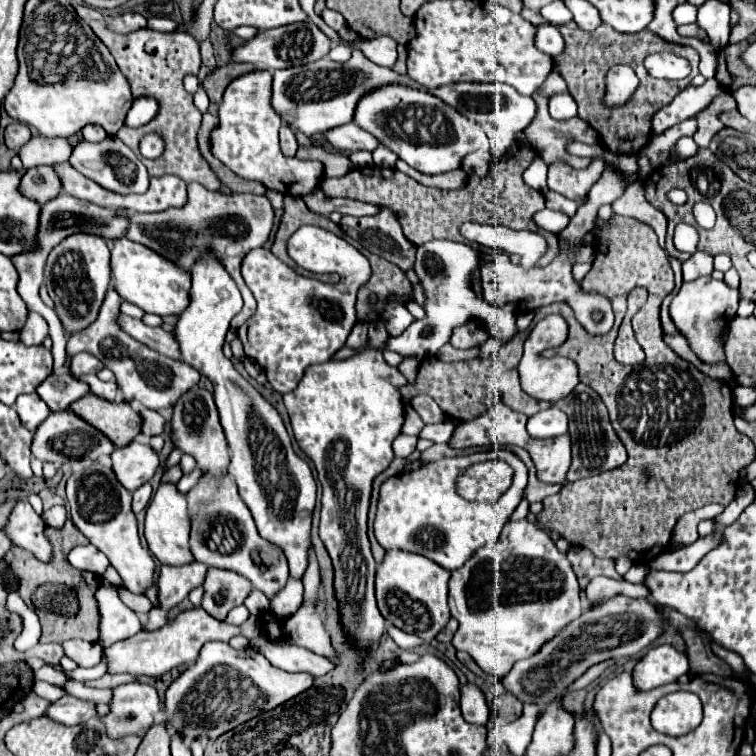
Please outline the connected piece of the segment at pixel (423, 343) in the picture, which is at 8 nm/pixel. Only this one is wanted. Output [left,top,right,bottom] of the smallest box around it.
[386,239,518,357]

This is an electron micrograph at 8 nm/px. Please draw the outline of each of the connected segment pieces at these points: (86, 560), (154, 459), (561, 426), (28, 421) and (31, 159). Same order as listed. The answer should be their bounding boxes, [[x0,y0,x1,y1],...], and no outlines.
[[72,545,110,575],[112,441,158,491],[528,407,568,439],[14,393,50,431],[20,135,72,169]]

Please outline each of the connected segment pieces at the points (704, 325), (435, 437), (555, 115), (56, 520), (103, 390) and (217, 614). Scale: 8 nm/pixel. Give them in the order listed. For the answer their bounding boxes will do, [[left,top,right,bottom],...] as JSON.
[[670,277,738,363],[420,421,456,443],[550,95,576,121],[42,505,66,527],[78,374,118,401],[202,569,252,621]]

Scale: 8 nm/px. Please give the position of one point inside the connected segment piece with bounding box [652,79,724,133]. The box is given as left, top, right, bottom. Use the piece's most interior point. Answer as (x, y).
(692, 100)

